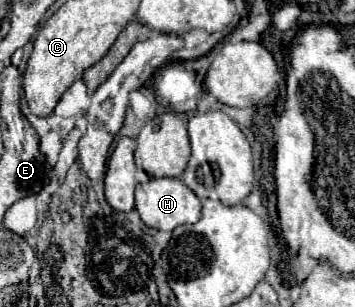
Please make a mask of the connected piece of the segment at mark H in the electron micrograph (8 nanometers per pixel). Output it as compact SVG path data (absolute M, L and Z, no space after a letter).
M151 178L139 184L135 188L135 208L141 220L155 230L175 230L181 224L193 224L201 218L201 200L181 178Z

